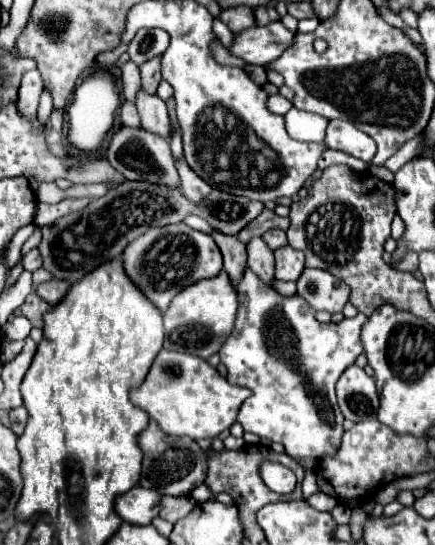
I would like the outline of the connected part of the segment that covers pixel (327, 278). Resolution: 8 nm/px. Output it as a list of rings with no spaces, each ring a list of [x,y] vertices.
[[[305,268],[297,280],[297,294],[303,296],[311,308],[335,314],[341,312],[349,300],[349,286],[327,270]]]

